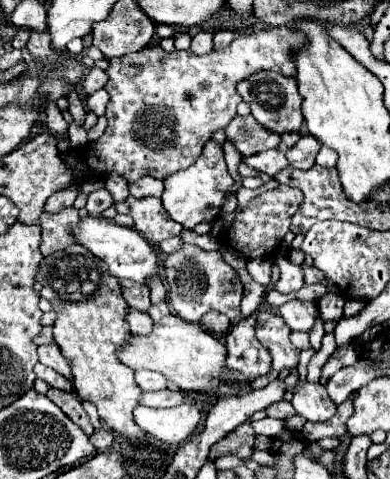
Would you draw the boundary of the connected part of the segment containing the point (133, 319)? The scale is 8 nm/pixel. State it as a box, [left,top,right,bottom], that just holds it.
[127,309,153,335]

